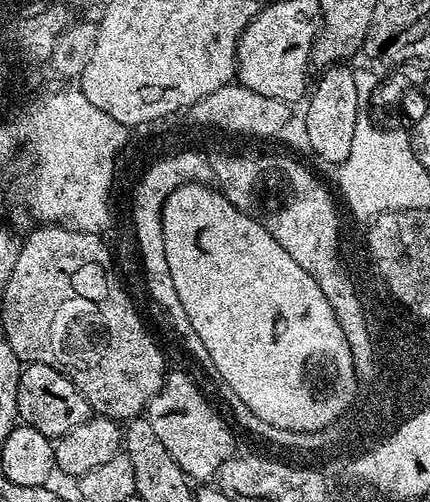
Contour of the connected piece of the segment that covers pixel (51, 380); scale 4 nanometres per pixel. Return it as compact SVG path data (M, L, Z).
M31 362L20 373L18 399L16 400L17 418L32 429L36 429L53 441L59 440L67 431L88 421L92 415L89 403L81 395L67 376L52 365Z

